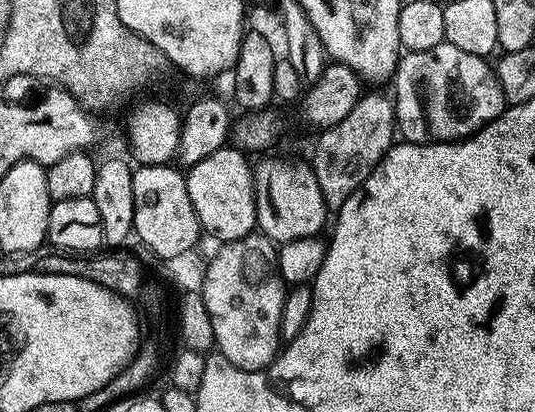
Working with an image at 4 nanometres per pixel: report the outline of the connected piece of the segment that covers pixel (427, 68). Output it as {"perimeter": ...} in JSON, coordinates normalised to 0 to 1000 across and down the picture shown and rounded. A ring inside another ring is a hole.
{"perimeter":[[[834,102],[813,109],[813,119],[757,124],[744,141],[742,180],[731,201],[738,233],[738,308],[748,335],[766,347],[796,345],[798,330],[809,342],[867,342],[933,284],[948,257],[944,228],[936,223],[927,170],[907,153],[912,150],[901,136],[865,129],[865,119],[850,119],[850,109]]]}

